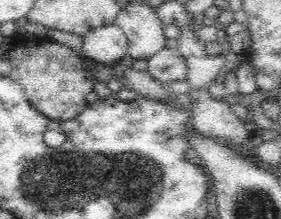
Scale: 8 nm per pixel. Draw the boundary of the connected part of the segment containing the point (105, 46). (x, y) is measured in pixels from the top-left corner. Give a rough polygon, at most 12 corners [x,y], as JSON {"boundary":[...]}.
{"boundary":[[115,22],[88,31],[85,58],[112,65],[128,55],[124,30]]}

